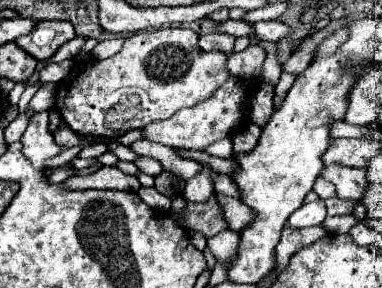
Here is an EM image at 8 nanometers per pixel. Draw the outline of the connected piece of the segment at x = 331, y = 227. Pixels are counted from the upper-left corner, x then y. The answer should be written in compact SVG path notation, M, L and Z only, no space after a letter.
M342 215L342 217L328 217L322 225L330 233L348 233L356 223L358 223L358 219L354 215Z

